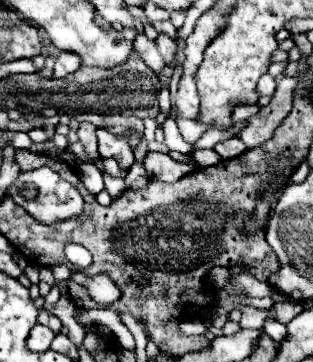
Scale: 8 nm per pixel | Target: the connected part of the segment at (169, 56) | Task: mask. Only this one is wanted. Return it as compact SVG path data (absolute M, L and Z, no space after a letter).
M160 34L160 36L156 38L156 46L158 46L158 52L160 52L160 56L164 58L164 62L166 62L166 64L172 64L172 62L174 62L174 56L176 56L176 42L174 42L170 36Z

